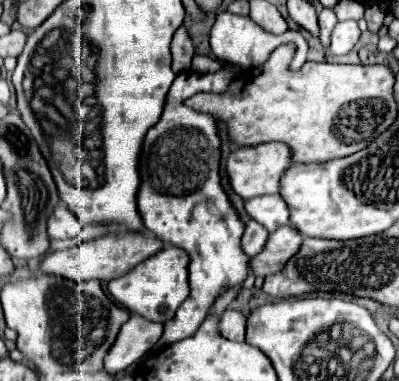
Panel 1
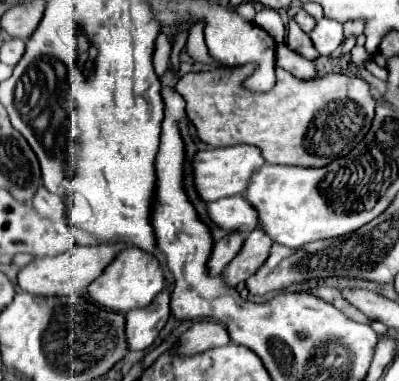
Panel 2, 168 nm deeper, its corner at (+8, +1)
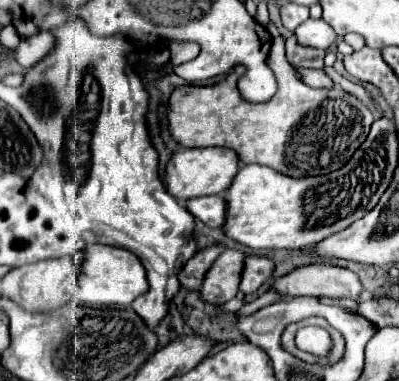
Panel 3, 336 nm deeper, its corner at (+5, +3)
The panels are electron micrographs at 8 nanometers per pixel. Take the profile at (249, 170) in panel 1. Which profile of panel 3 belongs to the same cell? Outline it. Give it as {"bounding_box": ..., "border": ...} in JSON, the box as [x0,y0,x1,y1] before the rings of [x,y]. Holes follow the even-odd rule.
{"bounding_box":[167,148,239,202],"border":[[[191,148],[179,150],[167,164],[167,192],[173,194],[177,200],[185,202],[197,196],[211,196],[211,194],[225,194],[239,172],[239,158],[231,148]]]}

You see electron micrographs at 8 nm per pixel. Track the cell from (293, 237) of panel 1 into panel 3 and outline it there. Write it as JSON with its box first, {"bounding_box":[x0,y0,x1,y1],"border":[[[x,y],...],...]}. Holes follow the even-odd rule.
{"bounding_box":[201,250,247,306],"border":[[[225,250],[205,276],[201,288],[203,300],[219,306],[235,298],[235,294],[239,292],[239,280],[245,268],[245,258],[247,254],[241,250]]]}

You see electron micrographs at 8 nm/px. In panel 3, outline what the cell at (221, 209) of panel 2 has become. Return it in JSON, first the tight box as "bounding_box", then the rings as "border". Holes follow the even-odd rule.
{"bounding_box":[185,196,227,228],"border":[[[203,196],[187,200],[185,208],[209,228],[223,228],[227,220],[227,202],[223,196]]]}

